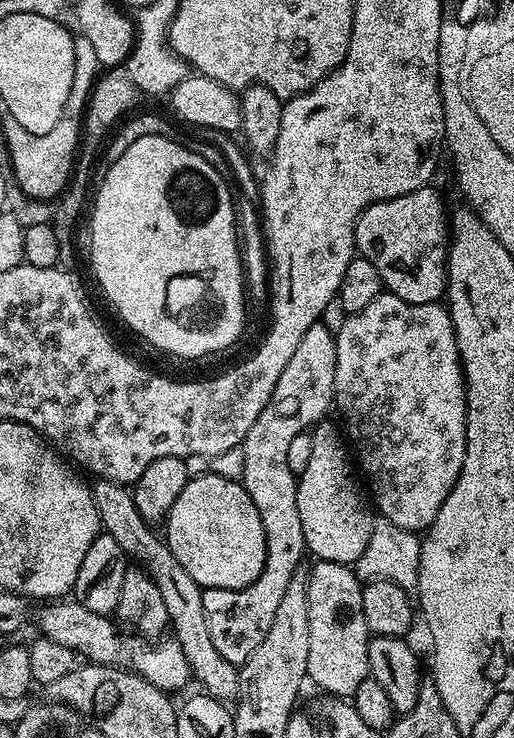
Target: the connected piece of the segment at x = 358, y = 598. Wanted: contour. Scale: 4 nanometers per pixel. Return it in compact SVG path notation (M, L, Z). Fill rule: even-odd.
M316 560L308 568L308 593L310 606L310 650L306 657L307 679L312 680L332 698L355 697L358 686L369 679L368 641L370 633L366 626L366 614L362 614L362 580L349 565Z

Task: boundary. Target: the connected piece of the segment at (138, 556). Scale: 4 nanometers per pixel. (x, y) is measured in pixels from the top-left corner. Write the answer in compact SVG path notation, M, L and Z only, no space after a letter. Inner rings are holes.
M97 479L91 485L94 506L98 506L98 518L100 527L118 546L122 546L125 556L139 562L148 577L158 586L162 594L162 602L166 605L168 623L178 646L182 646L182 654L186 654L186 662L192 671L191 679L201 684L203 691L221 702L235 701L240 695L240 673L237 665L226 662L218 649L214 647L214 641L206 631L206 613L202 610L202 589L186 570L182 570L182 562L174 558L170 546L163 539L155 536L148 521L138 514L138 506L134 506L132 488ZM136 559L136 560L135 560ZM141 560L141 561L140 561ZM173 631L173 632L172 632Z

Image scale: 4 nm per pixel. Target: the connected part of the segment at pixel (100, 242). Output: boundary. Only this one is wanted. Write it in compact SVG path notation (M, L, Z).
M148 136L138 138L136 142L127 147L126 152L112 165L106 168L104 181L100 184L100 189L96 192L96 205L92 208L92 268L96 271L96 280L100 283L100 288L104 291L104 296L110 303L116 307L116 312L145 340L148 344L153 344L156 348L161 348L164 352L169 352L172 356L185 356L188 360L196 360L199 356L212 356L215 352L224 352L240 335L244 332L244 303L246 297L243 294L243 284L246 281L245 265L242 263L241 245L236 242L236 208L232 205L232 192L229 181L222 178L222 174L218 174L218 170L214 170L214 166L210 166L210 162L206 162L206 158L198 158L198 154L194 150L187 148L184 142L179 139L160 136Z

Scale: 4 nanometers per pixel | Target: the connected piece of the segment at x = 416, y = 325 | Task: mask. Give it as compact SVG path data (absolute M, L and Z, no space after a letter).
M387 290L381 291L380 296L374 298L374 302L370 302L363 310L345 315L343 319L344 325L341 326L340 332L338 328L335 333L336 369L334 370L334 408L335 411L340 411L340 416L344 419L344 424L342 423L343 435L354 453L354 460L359 471L362 476L362 471L364 471L364 476L368 479L369 489L367 488L367 491L370 493L370 500L375 511L383 519L404 531L423 533L434 522L434 518L438 518L438 510L442 510L442 502L446 502L446 494L450 494L450 490L454 490L454 482L458 482L458 474L462 470L462 462L466 458L468 397L464 383L464 368L460 364L452 319L443 303L411 304L410 302L402 302L402 298L398 298Z

